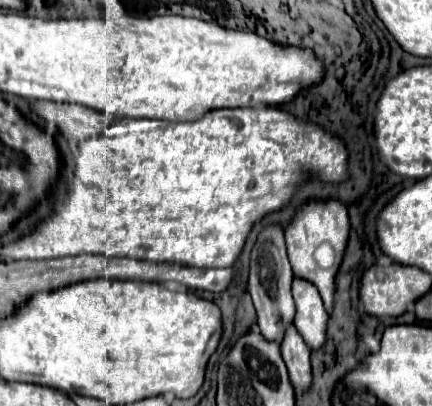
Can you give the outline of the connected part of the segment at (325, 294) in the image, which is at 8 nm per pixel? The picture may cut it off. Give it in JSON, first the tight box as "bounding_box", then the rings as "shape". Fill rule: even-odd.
{"bounding_box":[286,202,350,314],"shape":[[[310,202],[308,206],[302,206],[300,212],[296,214],[296,218],[290,222],[290,226],[286,228],[286,246],[288,246],[288,256],[290,256],[290,264],[294,268],[294,276],[300,276],[308,282],[312,282],[322,300],[324,300],[324,308],[328,314],[334,312],[334,302],[336,302],[336,274],[340,270],[340,264],[342,264],[342,258],[344,258],[344,252],[346,252],[346,246],[348,246],[348,238],[350,238],[350,218],[348,218],[348,212],[346,208],[340,204],[340,202]],[[322,242],[328,242],[334,246],[336,250],[336,264],[328,270],[320,268],[314,260],[314,250],[322,244]]]}

